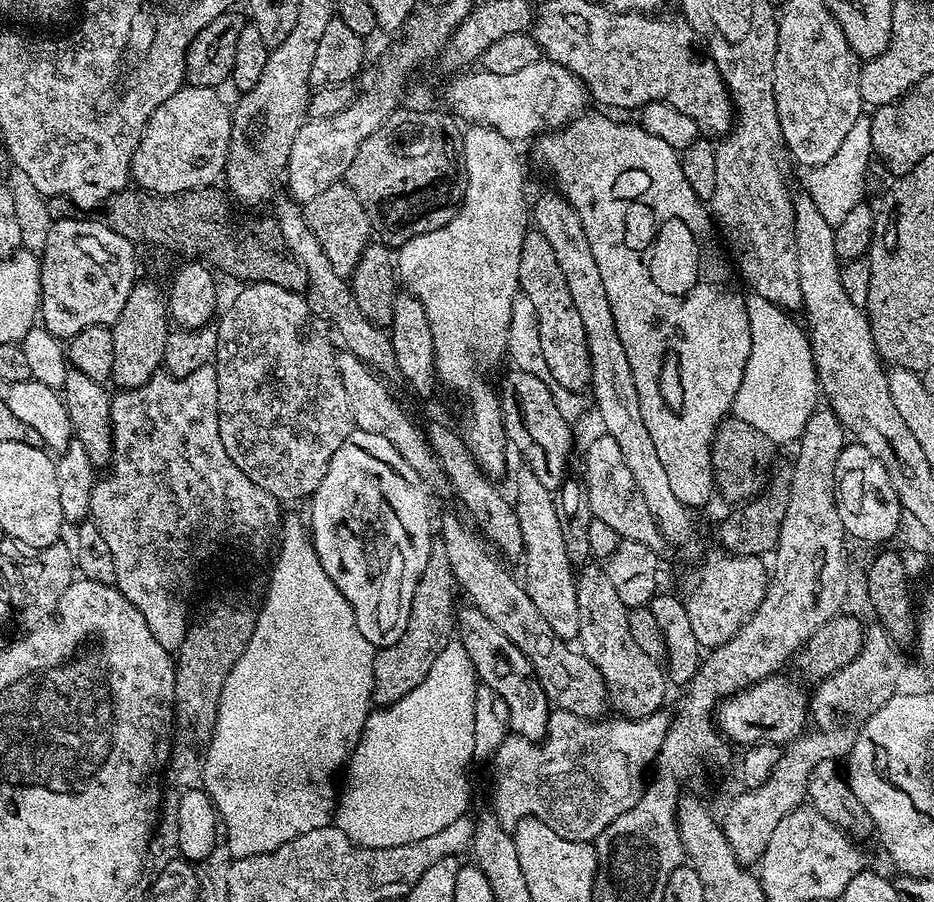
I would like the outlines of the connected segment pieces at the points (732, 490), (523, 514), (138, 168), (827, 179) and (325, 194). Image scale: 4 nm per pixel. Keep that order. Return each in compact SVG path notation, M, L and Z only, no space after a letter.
M729 415L720 423L712 446L712 475L715 491L728 506L739 506L751 500L764 487L766 473L770 468L768 448L770 441L766 434L754 430L754 426L742 422L737 416Z
M521 467L521 472L516 476L514 507L518 514L518 527L522 530L522 583L526 594L530 594L530 602L534 602L538 614L546 618L558 638L575 641L580 635L576 576L573 564L566 558L566 542L562 539L562 530L558 523L553 489L542 486L542 482L538 482L538 478L529 468Z
M185 86L150 114L132 159L132 180L137 189L173 196L215 185L216 179L223 177L232 141L232 114L220 94L215 88Z
M861 114L854 122L854 126L847 131L846 139L842 141L842 146L838 147L838 152L834 154L828 162L816 167L809 167L808 188L806 195L812 199L814 206L833 226L842 222L854 206L858 206L865 199L864 183L868 180L868 159L873 159L872 139L870 138L871 119L867 115Z
M341 182L322 190L315 198L303 201L302 207L306 226L314 230L314 238L318 238L326 258L330 258L330 266L334 266L339 276L351 277L354 266L358 266L358 258L362 258L362 250L366 250L373 235L362 202L358 202L348 183Z

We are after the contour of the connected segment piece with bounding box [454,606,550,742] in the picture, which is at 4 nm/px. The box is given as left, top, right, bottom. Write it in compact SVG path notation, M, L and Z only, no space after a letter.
M474 607L459 609L454 628L460 644L466 646L466 654L470 654L477 681L490 689L502 705L507 727L527 740L543 740L548 729L550 705L526 654L522 654L522 650L518 650L518 646L514 646L514 642L510 642L510 638L506 638L506 634L502 634L502 630L498 630L490 618L486 618L486 614Z

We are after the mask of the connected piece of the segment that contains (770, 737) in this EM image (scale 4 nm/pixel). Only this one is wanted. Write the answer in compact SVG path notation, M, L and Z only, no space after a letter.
M785 674L768 676L757 684L729 696L718 708L718 724L723 735L733 745L774 744L787 746L804 735L810 724L810 696L799 679L791 680Z

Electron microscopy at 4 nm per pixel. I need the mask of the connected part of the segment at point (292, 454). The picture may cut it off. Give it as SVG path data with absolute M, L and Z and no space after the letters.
M255 282L249 284L249 288L242 289L233 298L232 305L225 312L223 309L219 313L218 323L215 325L218 334L218 346L214 361L218 378L218 434L222 438L222 446L226 446L226 454L230 454L234 466L238 466L238 470L242 470L242 474L246 474L246 478L250 478L250 482L254 482L259 488L266 490L266 494L270 494L275 500L281 502L287 502L287 500L307 501L318 490L322 478L326 478L326 470L330 458L334 458L334 450L338 450L338 446L342 446L342 442L346 442L346 438L354 430L350 402L346 398L346 386L342 386L342 374L338 374L338 366L336 365L338 348L324 317L316 313L311 303L301 293L282 290L282 286L270 286Z

